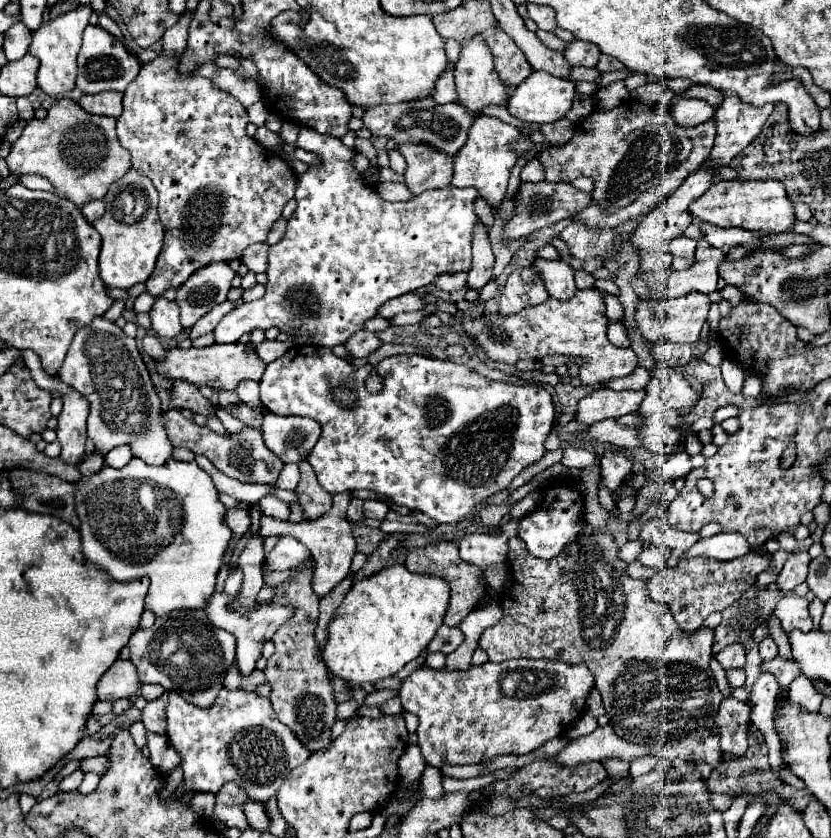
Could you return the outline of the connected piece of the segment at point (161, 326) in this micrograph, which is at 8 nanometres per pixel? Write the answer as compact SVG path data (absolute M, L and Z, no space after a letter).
M158 297L154 307L150 309L150 319L152 319L152 329L156 331L158 337L176 337L182 331L182 325L178 321L178 305L174 301L168 301L164 297Z

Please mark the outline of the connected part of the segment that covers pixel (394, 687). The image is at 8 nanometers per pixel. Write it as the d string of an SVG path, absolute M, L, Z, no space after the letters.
M386 677L386 679L382 679L382 681L378 681L374 687L378 689L378 691L398 691L398 687L402 685L402 679L400 677Z

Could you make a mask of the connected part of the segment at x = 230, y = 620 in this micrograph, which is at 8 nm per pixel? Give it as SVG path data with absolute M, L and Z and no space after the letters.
M214 593L210 597L210 603L206 607L206 613L210 617L210 621L220 627L220 629L226 629L230 631L234 637L236 637L236 643L238 643L238 649L236 649L236 663L240 667L240 671L244 675L252 673L254 671L254 663L256 659L262 655L262 643L266 639L270 639L274 635L274 631L286 621L290 619L292 615L292 609L290 607L282 607L282 605L258 605L256 609L252 611L246 611L244 607L240 607L240 603L228 595L228 593Z

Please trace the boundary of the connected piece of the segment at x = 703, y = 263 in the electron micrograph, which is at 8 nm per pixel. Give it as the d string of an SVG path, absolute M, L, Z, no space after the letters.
M698 241L696 247L696 261L690 269L672 271L670 273L666 291L662 293L664 299L678 298L690 291L712 293L716 291L718 269L722 265L724 253L708 245L708 241Z

